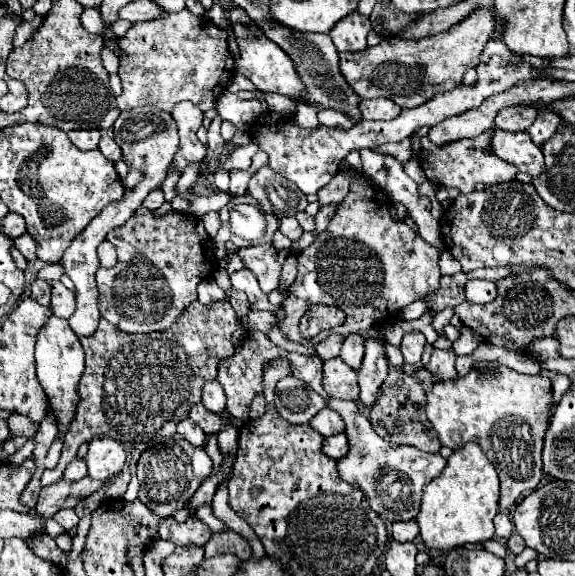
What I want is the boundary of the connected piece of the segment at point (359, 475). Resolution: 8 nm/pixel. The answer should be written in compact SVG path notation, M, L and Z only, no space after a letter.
M330 400L328 406L340 412L340 416L344 418L346 436L350 440L348 456L344 456L344 460L338 460L340 478L352 486L358 486L374 502L372 510L378 512L384 520L390 522L414 520L416 514L420 512L422 488L444 470L446 460L440 454L428 454L412 446L394 446L392 442L382 440L372 430L368 418L360 414L356 402Z

